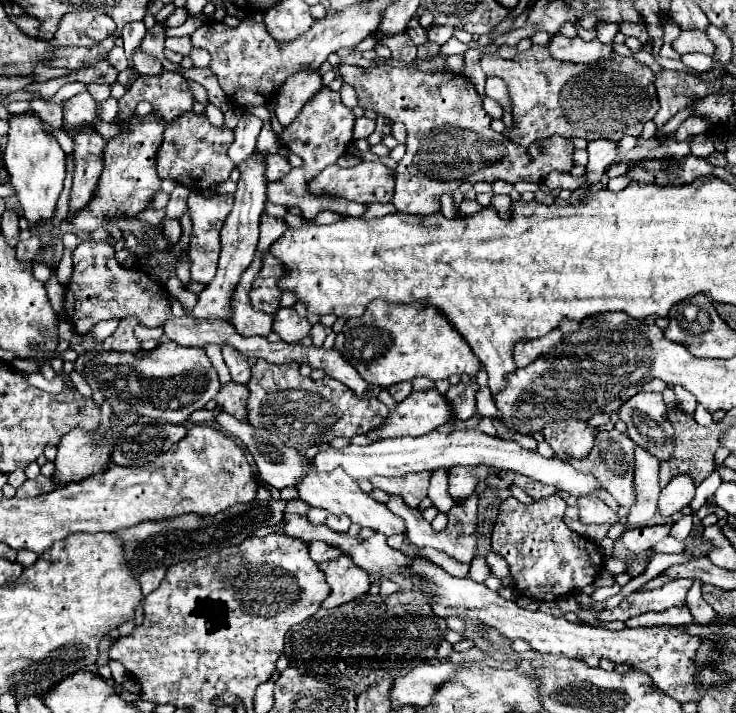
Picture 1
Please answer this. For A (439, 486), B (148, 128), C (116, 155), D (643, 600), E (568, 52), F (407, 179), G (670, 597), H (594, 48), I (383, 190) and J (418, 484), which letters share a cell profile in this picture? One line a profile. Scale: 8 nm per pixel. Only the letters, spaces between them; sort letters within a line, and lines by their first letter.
A
B C
D G
E H
F
I
J

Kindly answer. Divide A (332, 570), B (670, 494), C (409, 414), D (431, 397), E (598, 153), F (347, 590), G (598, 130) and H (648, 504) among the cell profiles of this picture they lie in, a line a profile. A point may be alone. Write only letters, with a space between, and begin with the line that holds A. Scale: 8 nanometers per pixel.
A F
B
C D
E
G
H

